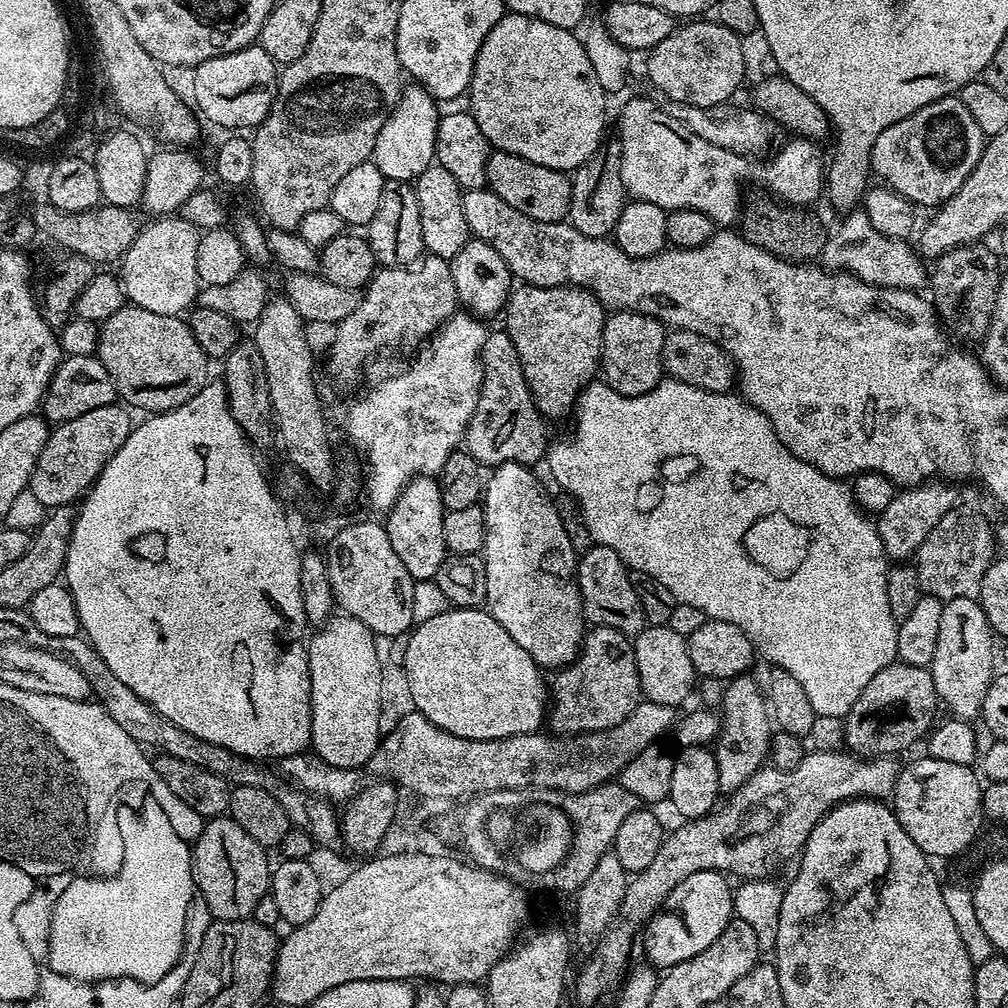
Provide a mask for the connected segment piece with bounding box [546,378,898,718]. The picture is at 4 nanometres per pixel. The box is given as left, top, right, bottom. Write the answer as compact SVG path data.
M661 379L646 394L623 396L609 384L593 382L586 385L574 405L576 429L569 440L560 440L551 445L546 453L546 465L552 476L564 487L565 493L576 497L578 511L584 515L584 524L596 544L606 546L622 558L632 572L650 574L670 594L674 594L677 604L694 606L710 620L721 620L738 626L752 640L755 651L760 652L776 664L777 669L789 672L806 690L810 706L814 706L818 716L847 717L849 710L858 702L858 694L866 690L870 678L878 674L886 665L897 659L898 621L890 610L888 593L888 569L890 561L884 555L882 538L875 523L862 511L852 494L852 489L843 479L828 476L802 458L790 454L778 438L770 418L762 414L747 400L736 394L707 392L690 386L681 380Z

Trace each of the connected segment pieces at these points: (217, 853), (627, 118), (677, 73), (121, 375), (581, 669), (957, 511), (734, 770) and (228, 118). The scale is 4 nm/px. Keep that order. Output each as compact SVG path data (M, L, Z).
M213 816L204 825L201 834L192 844L194 867L199 872L199 884L195 886L198 896L209 907L209 914L213 920L247 920L262 897L270 892L270 863L269 853L238 822L234 822L231 816Z
M652 100L625 102L618 143L624 191L632 200L654 202L665 210L702 210L717 226L732 226L741 219L740 187L748 176L749 157L698 138Z
M692 18L681 23L658 46L647 53L648 80L673 104L689 104L705 108L727 104L744 80L744 44L741 33L730 30L726 25L712 18Z
M125 306L116 314L110 315L110 318L106 318L99 325L99 329L100 341L96 344L95 355L100 357L102 366L106 366L116 387L117 397L133 409L141 408L144 414L169 412L190 402L190 398L194 398L194 394L201 392L205 384L209 383L210 358L202 350L202 346L198 346L198 338L194 338L187 319Z
M592 626L585 631L580 653L570 664L564 665L550 680L550 724L560 734L583 734L586 732L607 732L615 724L621 724L636 708L641 699L638 666L632 649L633 641L624 633L613 628Z
M963 506L951 508L946 518L942 518L942 522L930 530L926 542L922 542L915 554L914 567L921 593L937 596L945 602L967 596L979 597L982 578L997 552L993 525L988 525L982 513L971 512Z
M751 675L733 676L727 681L722 723L714 741L714 751L718 762L718 782L720 791L731 794L757 772L765 767L772 751L773 721L770 719L770 704L765 693L751 680Z
M254 43L196 65L191 76L195 107L205 121L208 119L220 128L228 128L224 130L252 130L264 121L276 96L278 65L266 50L260 48L259 43Z

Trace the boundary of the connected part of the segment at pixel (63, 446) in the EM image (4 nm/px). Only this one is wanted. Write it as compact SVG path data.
M117 402L110 406L98 406L98 410L86 410L86 414L78 414L78 418L55 425L48 433L42 454L38 454L27 491L32 492L34 498L38 498L38 502L42 502L48 510L63 504L75 505L132 433L134 419L131 414L123 403Z

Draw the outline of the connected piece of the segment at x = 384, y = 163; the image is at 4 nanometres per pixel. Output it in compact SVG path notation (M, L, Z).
M411 87L401 91L400 101L392 107L392 113L386 118L382 130L378 130L378 138L374 142L371 163L378 166L385 180L415 181L436 158L436 131L441 117L441 113L436 112L437 101L425 88Z

